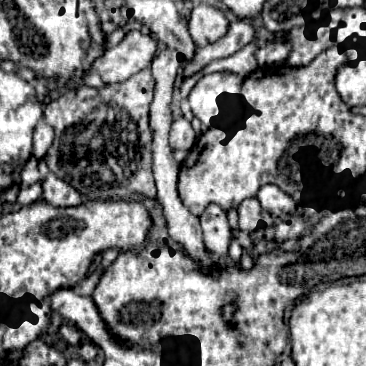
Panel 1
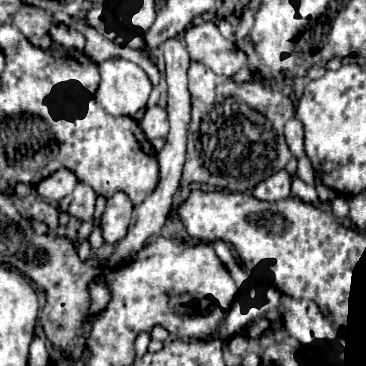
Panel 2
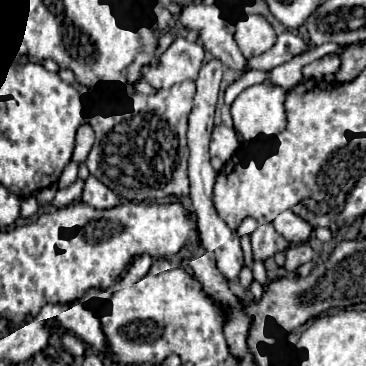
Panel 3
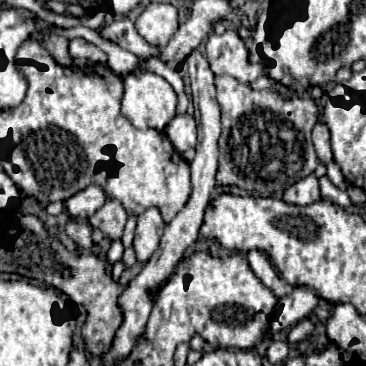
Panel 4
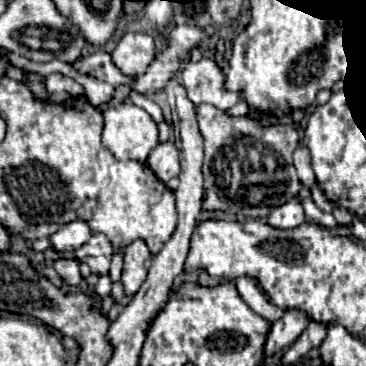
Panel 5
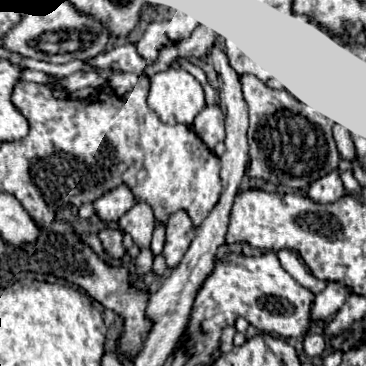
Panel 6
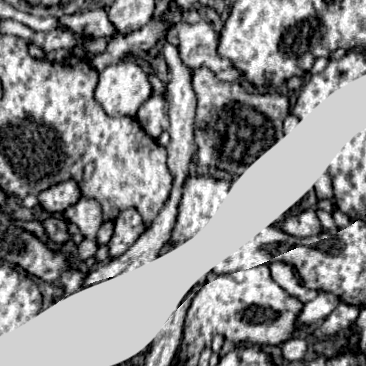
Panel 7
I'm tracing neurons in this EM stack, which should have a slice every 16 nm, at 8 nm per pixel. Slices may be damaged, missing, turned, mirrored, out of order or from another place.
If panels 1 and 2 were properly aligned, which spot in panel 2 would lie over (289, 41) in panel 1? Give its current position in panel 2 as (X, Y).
(53, 24)

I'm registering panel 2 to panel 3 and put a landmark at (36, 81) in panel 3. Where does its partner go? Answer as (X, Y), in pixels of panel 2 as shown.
(347, 81)

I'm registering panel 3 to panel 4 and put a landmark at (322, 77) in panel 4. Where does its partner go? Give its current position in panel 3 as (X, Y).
(87, 79)

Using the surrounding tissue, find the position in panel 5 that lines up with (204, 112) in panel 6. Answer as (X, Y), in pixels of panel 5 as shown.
(159, 148)

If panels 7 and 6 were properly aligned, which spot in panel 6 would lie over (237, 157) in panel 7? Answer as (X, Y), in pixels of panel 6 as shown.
(290, 168)

